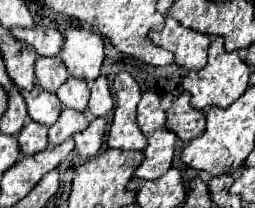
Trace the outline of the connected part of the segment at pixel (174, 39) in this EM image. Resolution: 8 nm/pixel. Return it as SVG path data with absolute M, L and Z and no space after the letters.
M171 16L165 18L163 30L151 30L151 34L147 36L157 46L171 50L175 54L175 62L181 66L197 70L197 68L203 68L207 62L207 50L209 50L211 38L207 34L179 26L179 22L175 22Z

